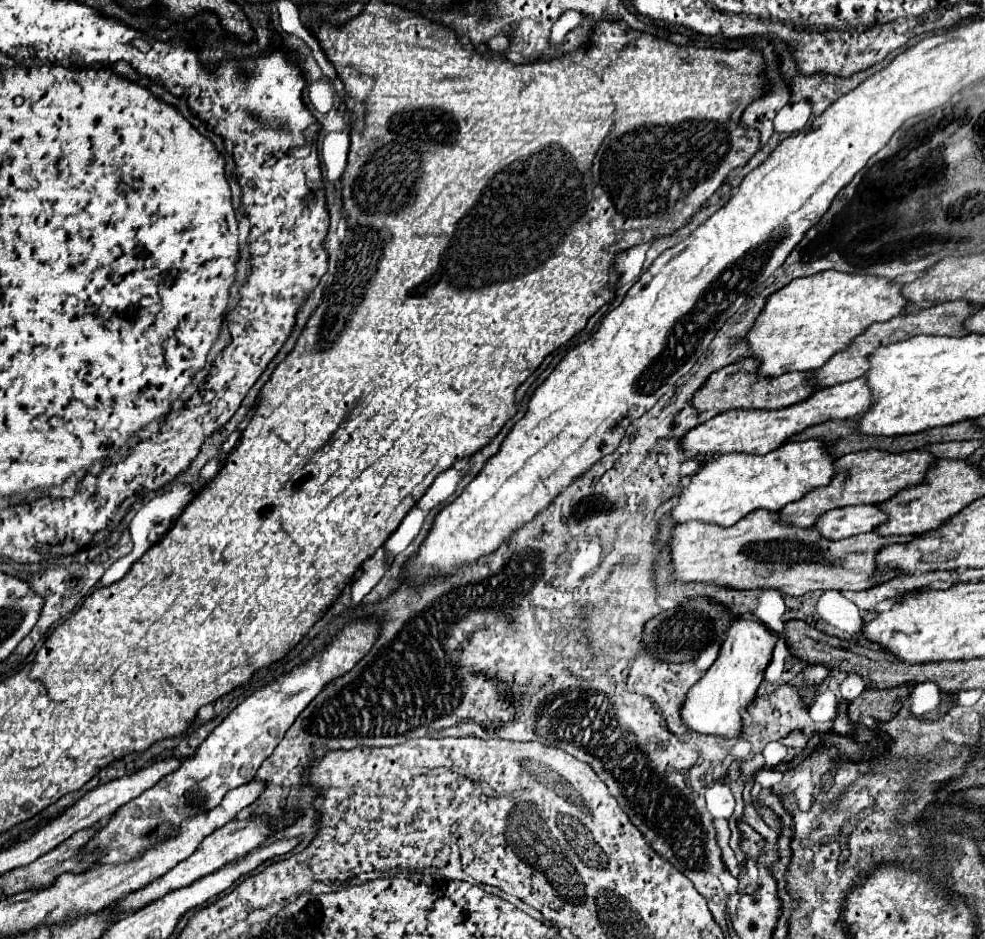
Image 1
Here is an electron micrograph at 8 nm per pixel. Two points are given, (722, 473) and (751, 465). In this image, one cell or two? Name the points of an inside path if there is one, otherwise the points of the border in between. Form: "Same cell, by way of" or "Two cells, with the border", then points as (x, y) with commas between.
Same cell, by way of (737, 474)

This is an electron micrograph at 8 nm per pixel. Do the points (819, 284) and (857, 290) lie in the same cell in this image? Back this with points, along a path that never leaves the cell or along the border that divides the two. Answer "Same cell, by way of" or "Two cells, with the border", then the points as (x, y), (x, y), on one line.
Same cell, by way of (842, 302), (857, 298)

